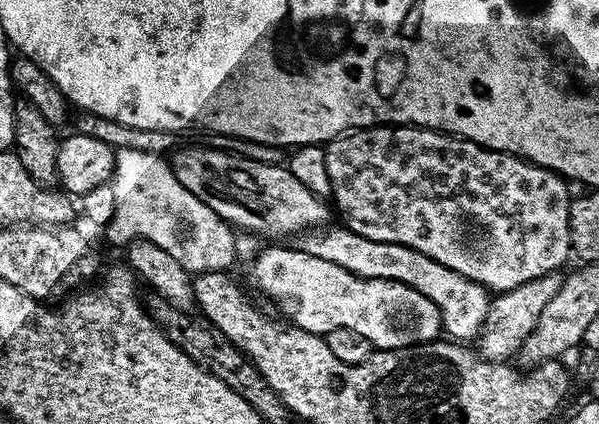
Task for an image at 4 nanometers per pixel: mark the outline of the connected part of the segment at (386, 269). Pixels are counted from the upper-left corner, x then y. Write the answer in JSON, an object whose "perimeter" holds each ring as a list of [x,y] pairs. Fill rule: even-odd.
{"perimeter":[[[324,228],[322,231],[308,232],[302,238],[304,241],[301,241],[301,248],[309,255],[317,255],[321,259],[329,259],[329,263],[337,263],[339,267],[345,267],[345,271],[358,277],[400,281],[421,291],[421,295],[425,295],[438,307],[439,313],[443,316],[443,329],[448,338],[478,338],[492,302],[488,290],[484,289],[482,285],[457,275],[457,271],[449,271],[449,267],[429,259],[429,255],[421,255],[421,251],[413,251],[409,247],[397,243],[365,239],[353,232],[352,229],[338,228]]]}

